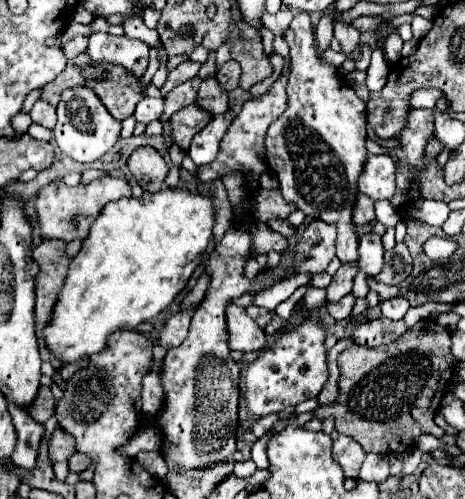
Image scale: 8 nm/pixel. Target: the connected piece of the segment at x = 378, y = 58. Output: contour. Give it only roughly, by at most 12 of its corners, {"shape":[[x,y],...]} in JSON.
{"shape":[[374,48],[368,88],[382,90],[388,66],[382,48]]}

